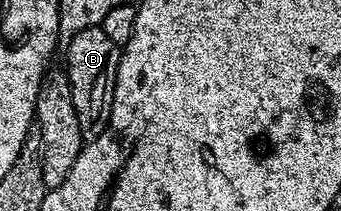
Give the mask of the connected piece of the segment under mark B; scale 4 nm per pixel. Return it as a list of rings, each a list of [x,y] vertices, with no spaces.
[[[102,26],[81,29],[81,33],[70,36],[66,43],[65,70],[69,85],[73,89],[73,109],[77,109],[77,125],[81,125],[84,143],[91,143],[99,139],[109,125],[121,48],[113,45],[109,37],[105,37]]]

